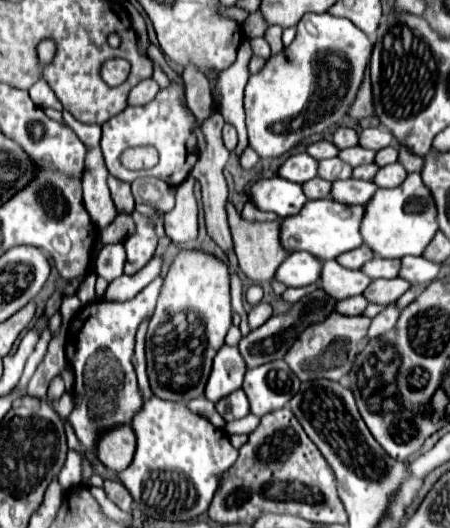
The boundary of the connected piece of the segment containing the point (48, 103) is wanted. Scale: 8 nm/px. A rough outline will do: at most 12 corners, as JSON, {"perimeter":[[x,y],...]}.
{"perimeter":[[41,79],[29,95],[37,107],[57,109],[57,97]]}

